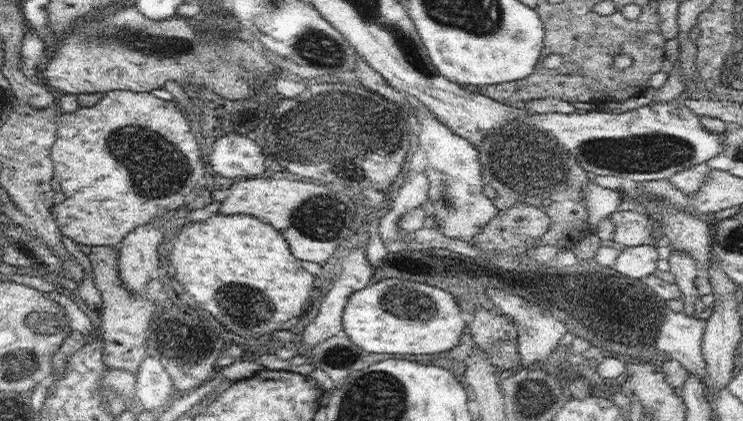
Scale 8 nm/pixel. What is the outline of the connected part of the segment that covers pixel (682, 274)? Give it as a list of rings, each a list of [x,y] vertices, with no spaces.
[[[673,248],[669,264],[669,272],[674,275],[675,283],[682,291],[685,308],[683,312],[688,316],[694,317],[694,301],[700,297],[695,284],[695,280],[700,273],[700,270],[696,268],[696,259],[688,251],[680,251],[680,249]]]

